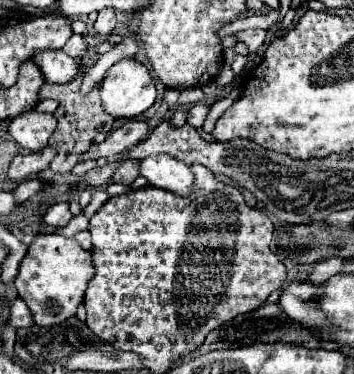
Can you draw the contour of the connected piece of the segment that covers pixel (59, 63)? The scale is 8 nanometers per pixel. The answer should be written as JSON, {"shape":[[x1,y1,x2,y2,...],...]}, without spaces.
{"shape":[[45,50,45,52,35,52,31,58,37,68,41,70,43,78,53,84,65,84,73,80,73,76,79,70,79,64,75,58,63,54,61,50]]}

